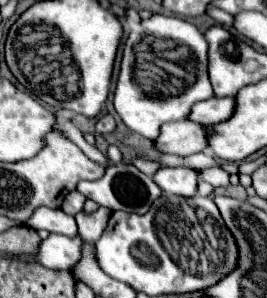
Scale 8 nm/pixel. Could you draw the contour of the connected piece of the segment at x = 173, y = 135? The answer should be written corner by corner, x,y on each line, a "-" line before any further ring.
190,120
168,122
160,128
160,136
154,140
154,146
162,154
190,156
208,146
206,130
202,124
194,124

